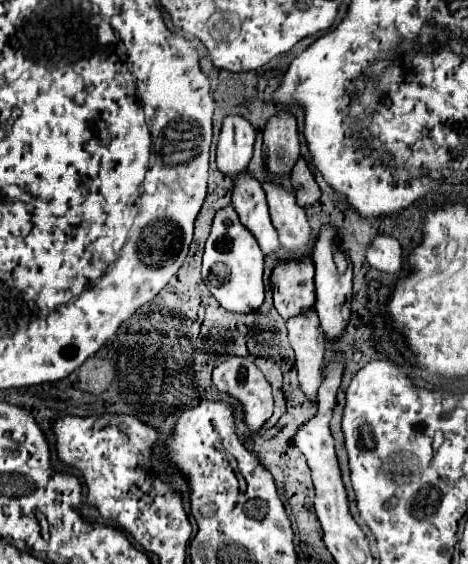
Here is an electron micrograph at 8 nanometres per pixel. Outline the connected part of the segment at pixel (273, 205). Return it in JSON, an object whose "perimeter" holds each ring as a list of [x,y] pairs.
{"perimeter":[[[265,184],[263,188],[281,246],[287,252],[303,250],[311,242],[311,226],[307,222],[305,210],[297,206],[293,192],[287,192],[285,188],[275,184]]]}

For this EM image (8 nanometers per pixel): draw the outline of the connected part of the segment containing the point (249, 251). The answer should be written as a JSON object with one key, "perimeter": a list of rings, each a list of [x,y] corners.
{"perimeter":[[[227,206],[215,214],[213,230],[207,238],[203,254],[203,282],[227,312],[249,314],[259,310],[265,300],[263,252],[251,232],[239,222],[233,206]]]}

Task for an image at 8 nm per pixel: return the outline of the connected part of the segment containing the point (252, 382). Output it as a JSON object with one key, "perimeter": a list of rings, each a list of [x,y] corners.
{"perimeter":[[[229,356],[213,370],[213,384],[239,398],[245,412],[245,422],[251,430],[259,430],[273,414],[271,384],[263,372],[245,356]]]}

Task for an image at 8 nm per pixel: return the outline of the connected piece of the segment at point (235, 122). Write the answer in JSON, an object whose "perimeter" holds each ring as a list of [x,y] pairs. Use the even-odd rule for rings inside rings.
{"perimeter":[[[227,116],[223,120],[217,144],[217,168],[229,178],[247,172],[247,166],[253,156],[253,144],[253,126],[241,116]]]}

